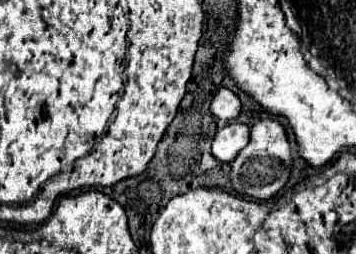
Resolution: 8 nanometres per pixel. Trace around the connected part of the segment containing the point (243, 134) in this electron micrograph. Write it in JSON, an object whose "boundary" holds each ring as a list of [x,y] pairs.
{"boundary":[[[237,121],[227,123],[223,129],[215,133],[213,155],[221,161],[231,163],[247,143],[249,143],[249,127]]]}

